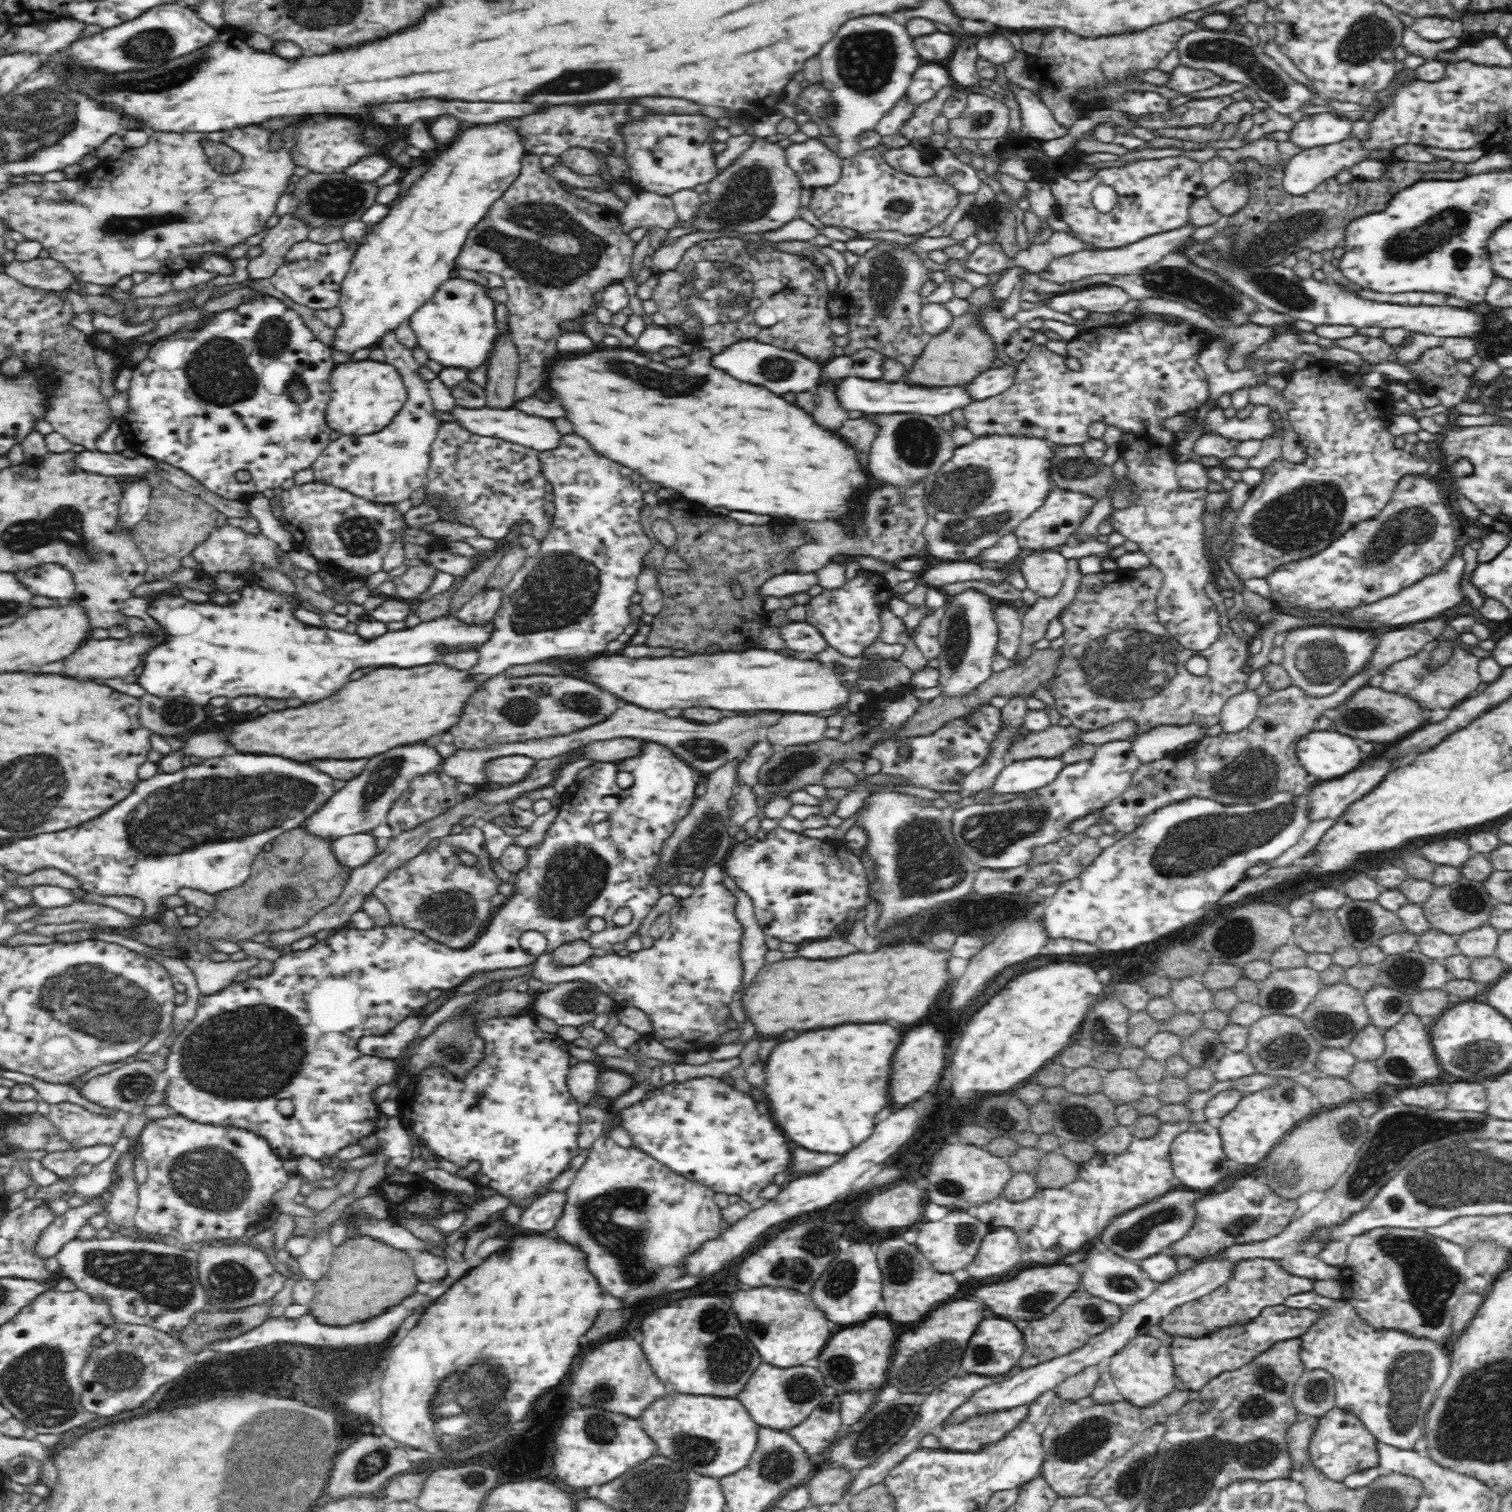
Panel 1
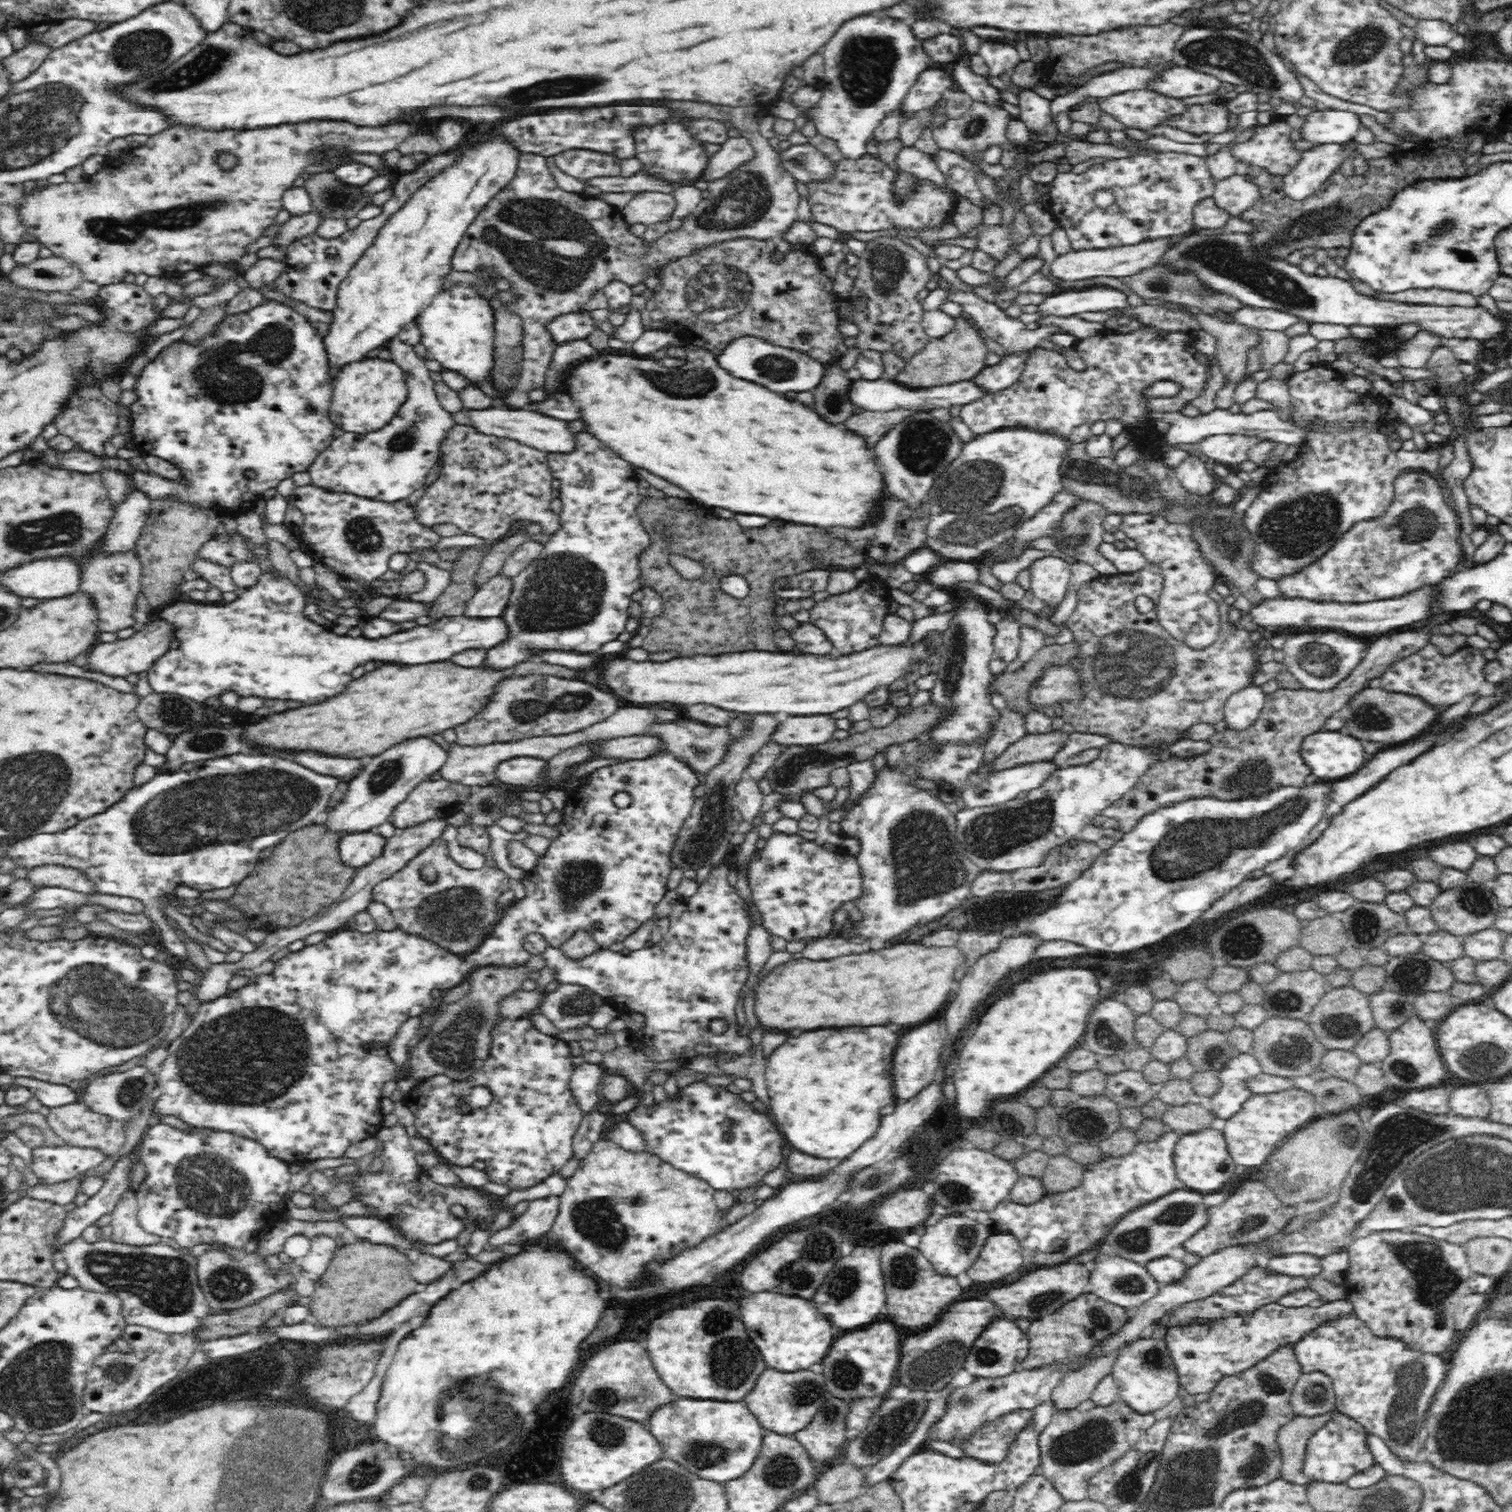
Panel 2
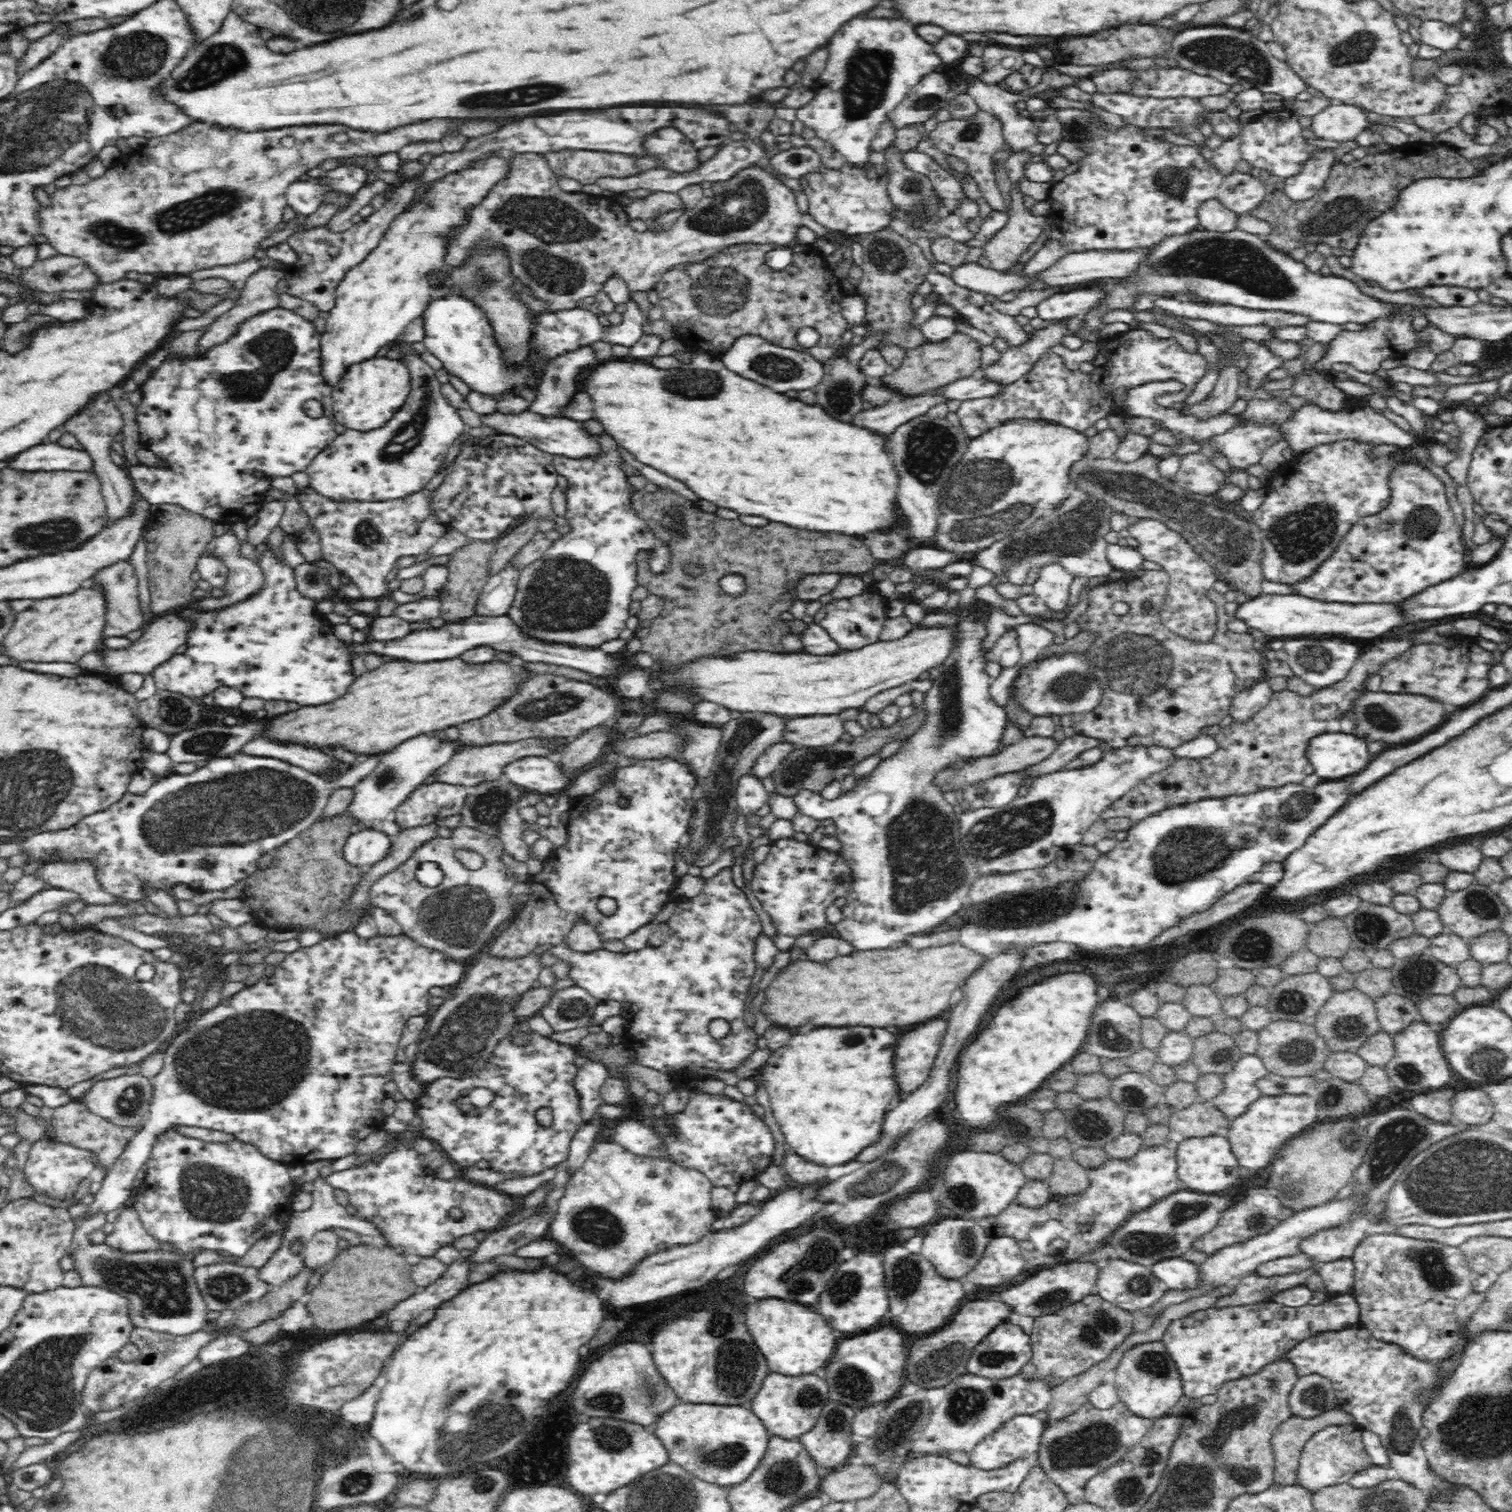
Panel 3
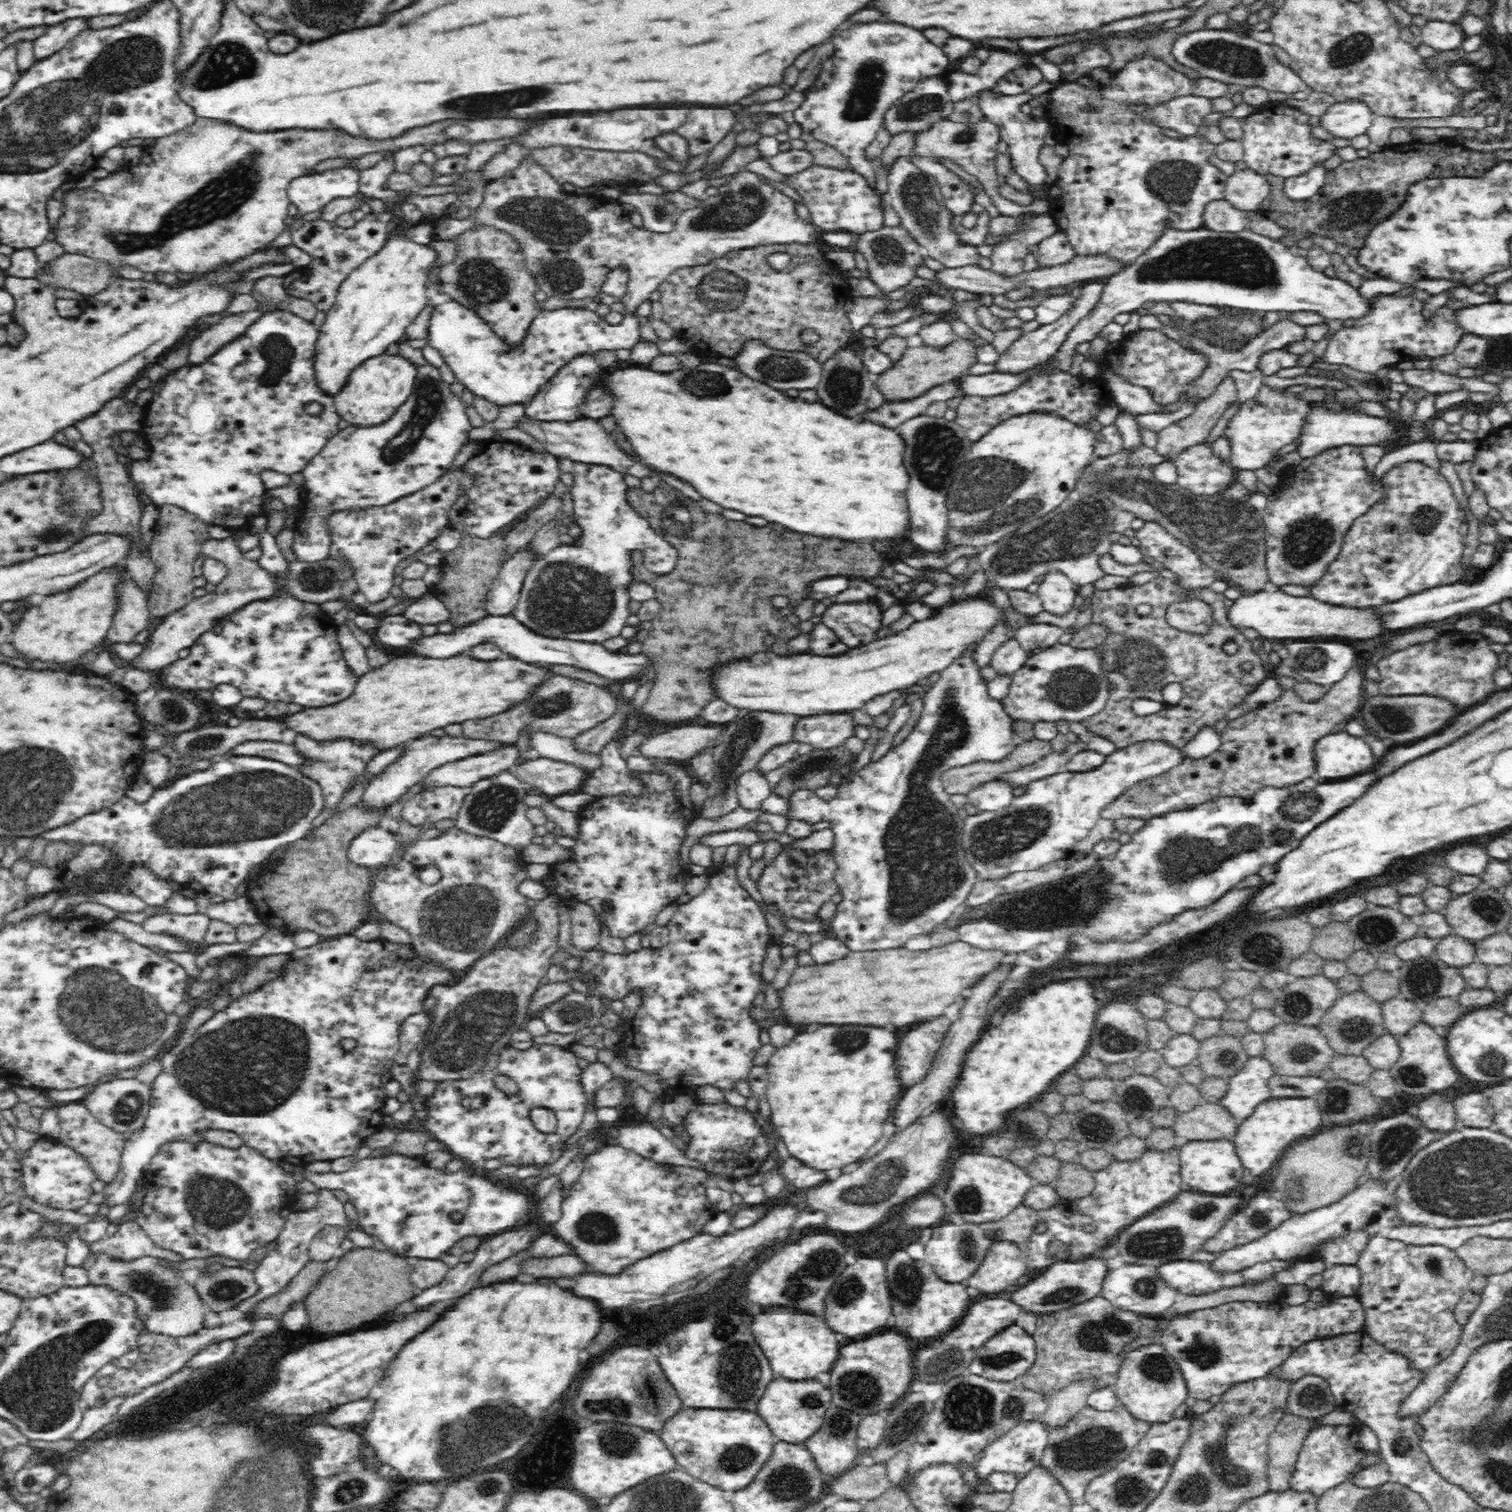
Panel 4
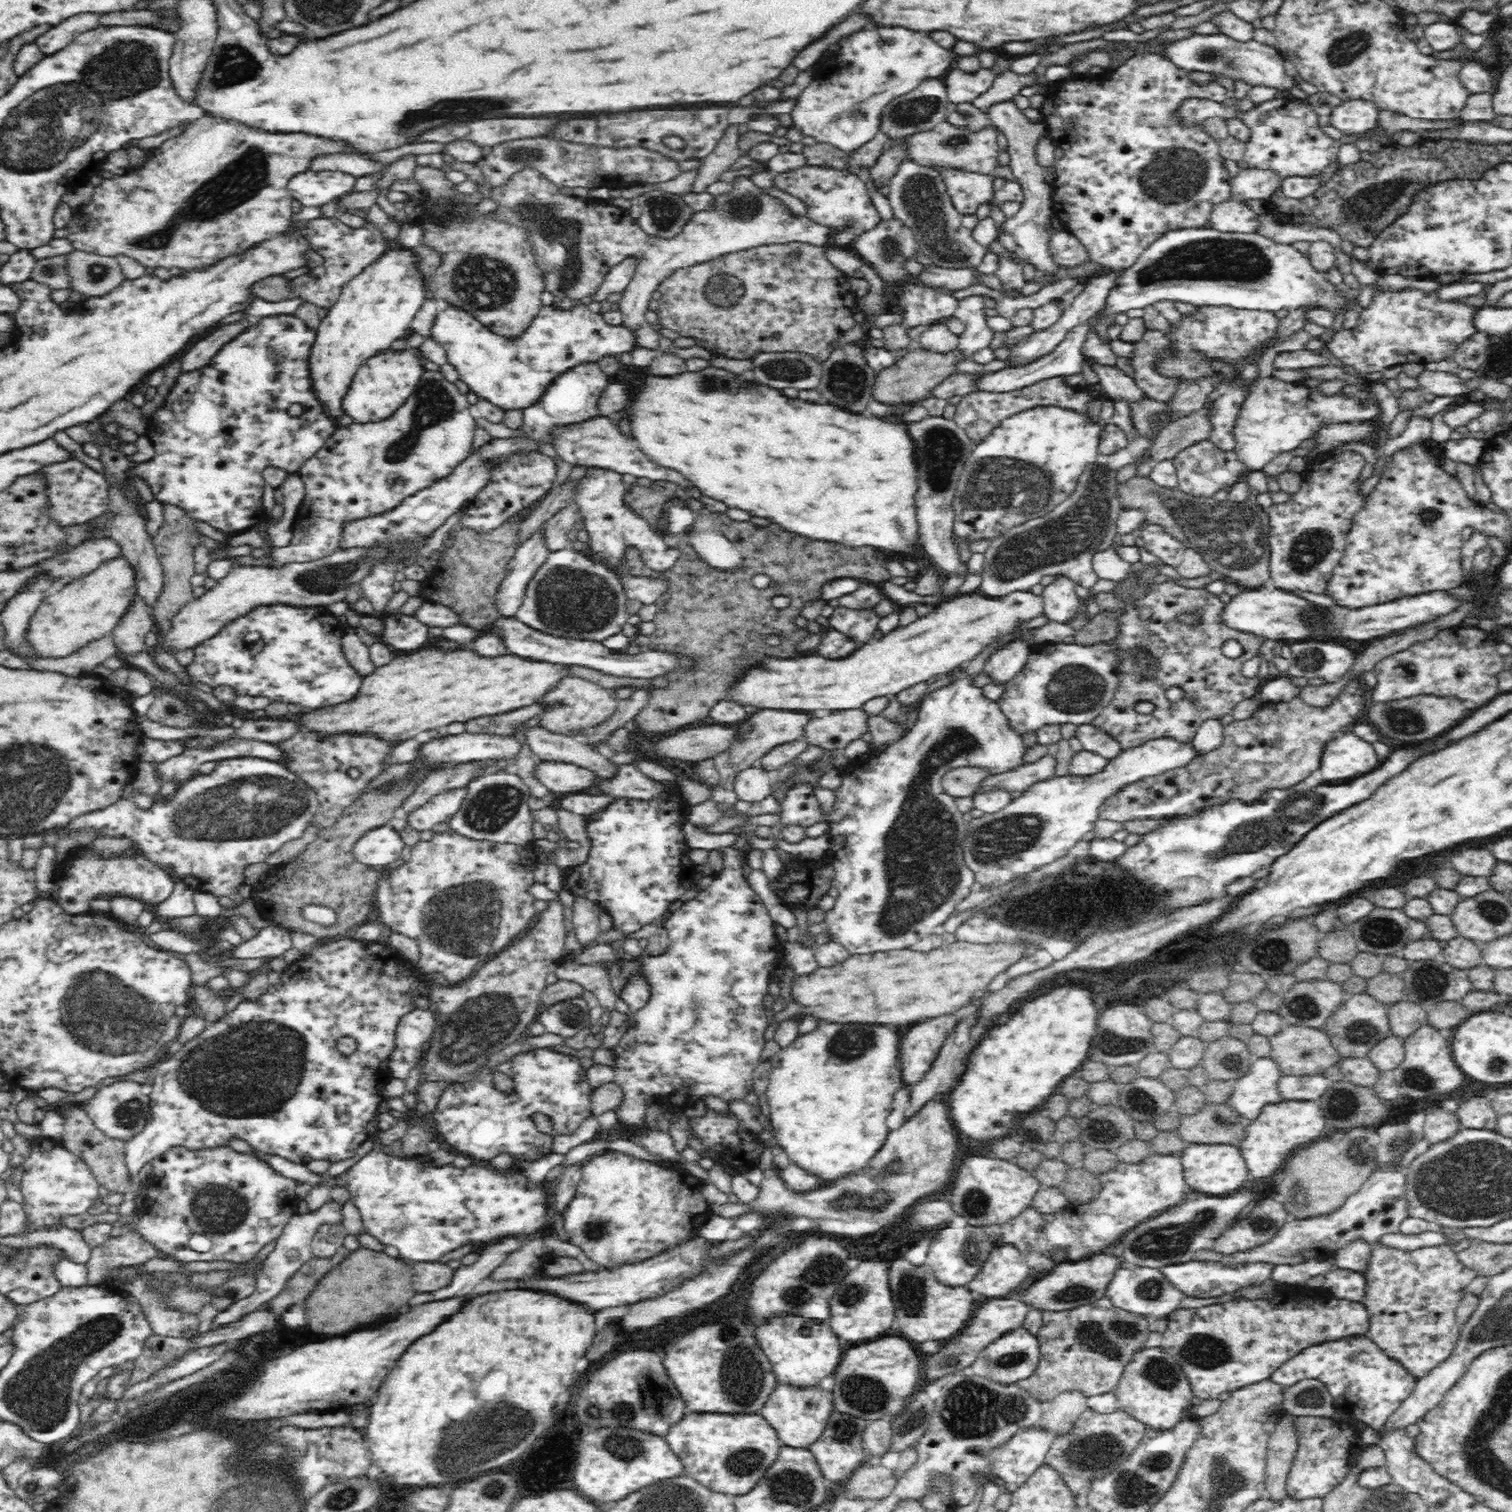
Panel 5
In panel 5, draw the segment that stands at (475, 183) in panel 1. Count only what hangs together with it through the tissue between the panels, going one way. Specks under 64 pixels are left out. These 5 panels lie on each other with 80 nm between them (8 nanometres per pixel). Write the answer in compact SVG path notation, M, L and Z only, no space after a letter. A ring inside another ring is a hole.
M412 250L384 252L378 261L343 289L343 294L315 328L315 341L308 356L309 380L323 414L332 418L334 424L340 424L340 418L346 416L342 402L358 368L370 356L390 348L394 340L406 337L410 332L411 320L426 300L423 288L426 278L422 278L422 274L416 270L414 261Z

